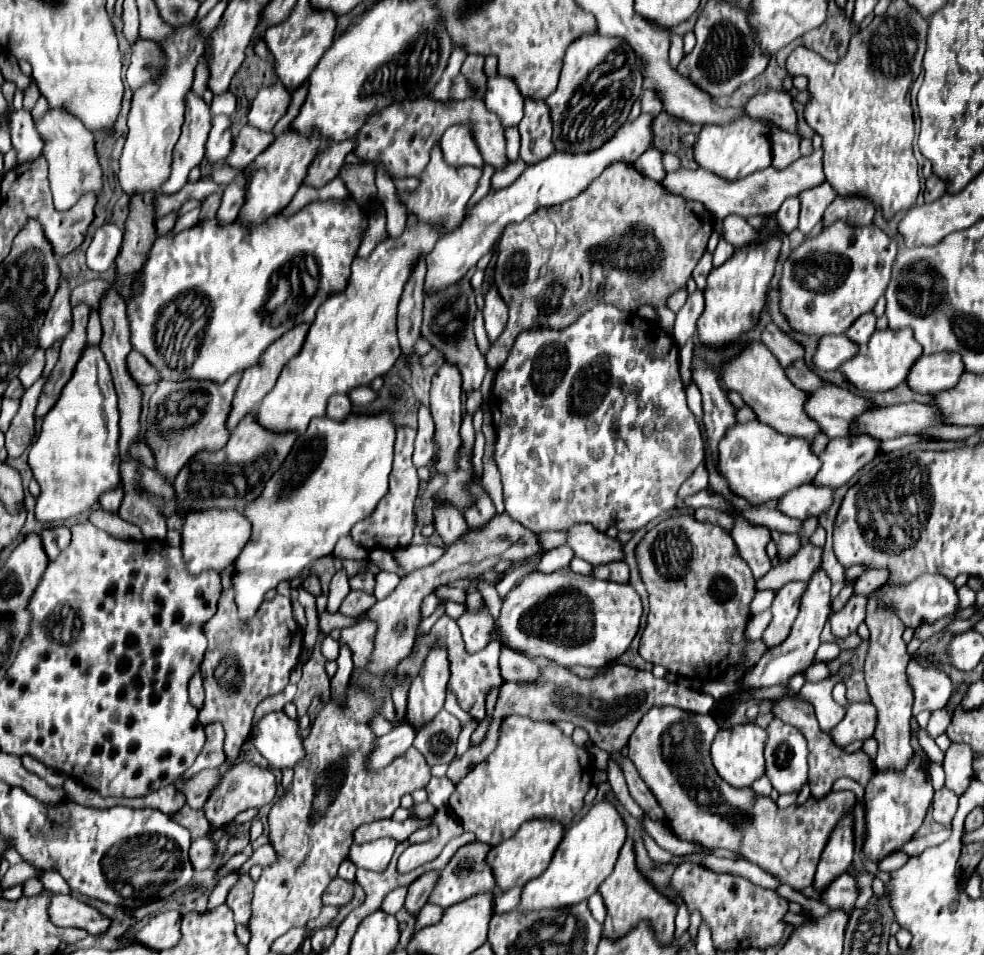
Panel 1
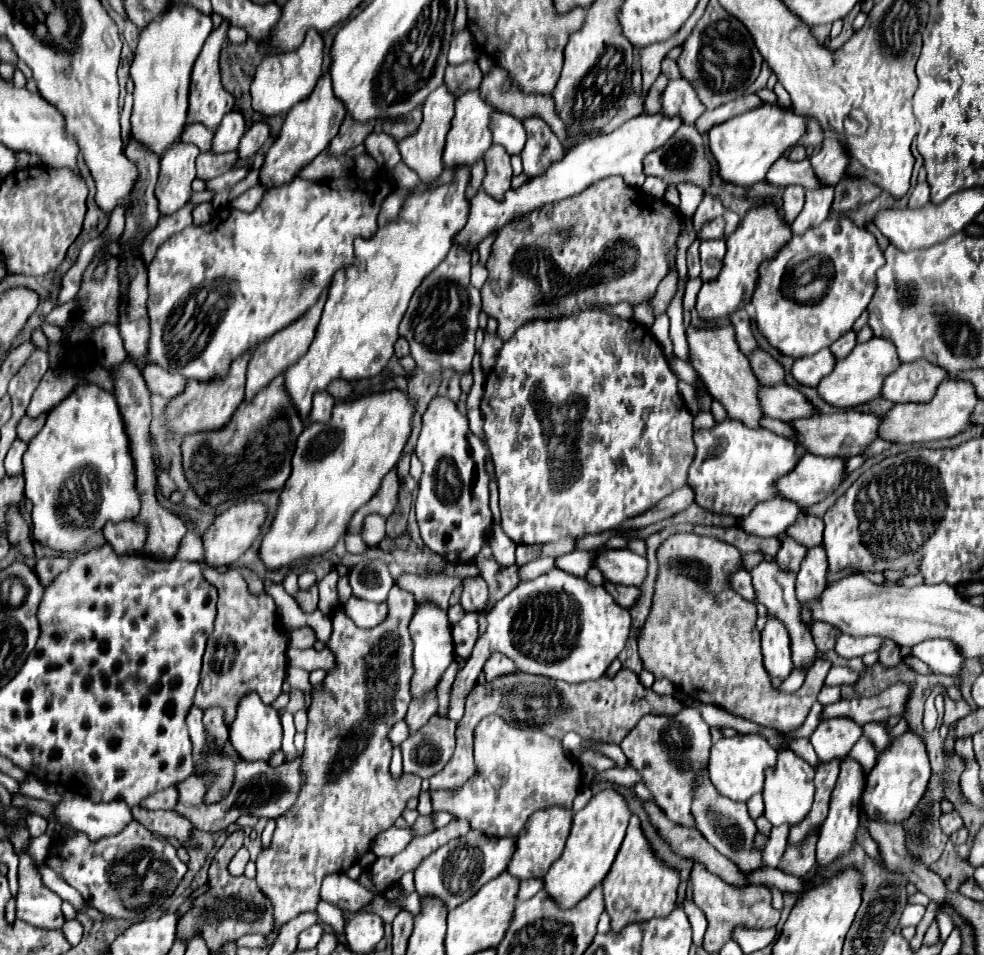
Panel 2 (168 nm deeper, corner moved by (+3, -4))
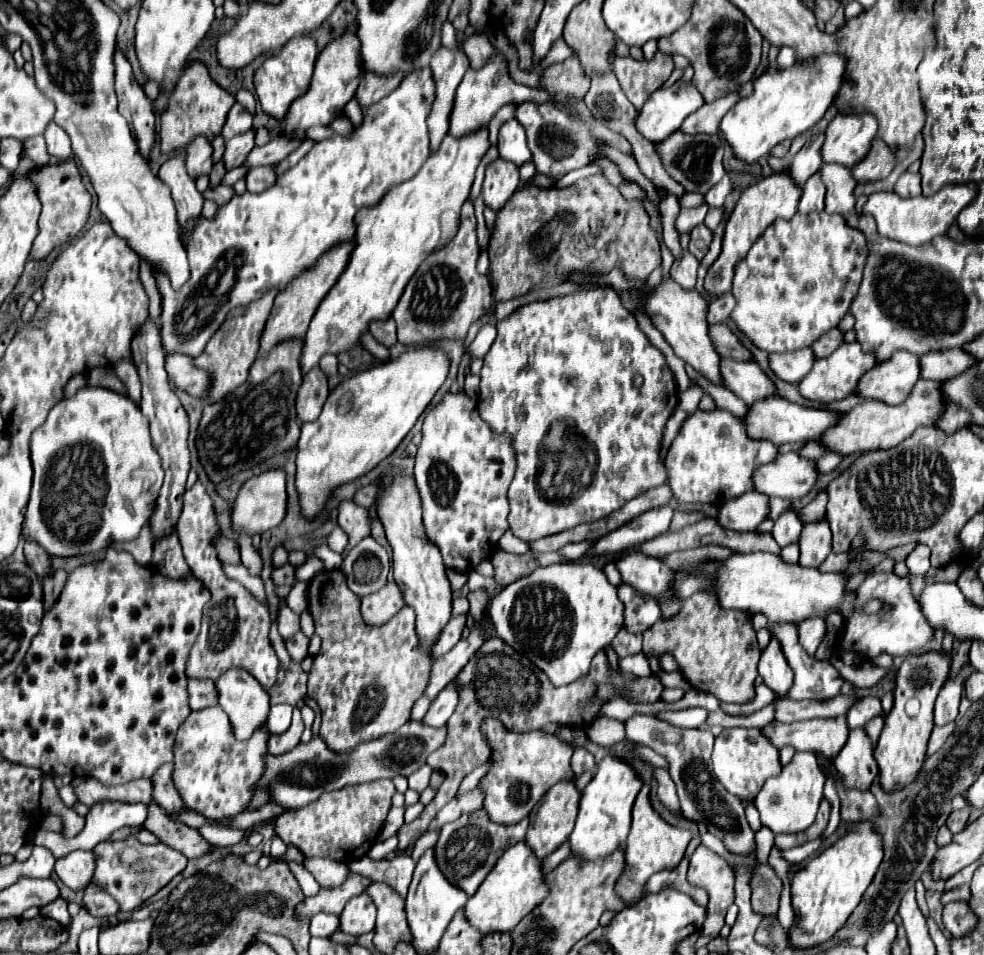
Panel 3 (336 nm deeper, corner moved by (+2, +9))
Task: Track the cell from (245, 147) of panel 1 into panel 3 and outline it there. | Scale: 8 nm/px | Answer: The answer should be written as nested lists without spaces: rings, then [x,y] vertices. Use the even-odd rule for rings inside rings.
[[[197,137],[193,143],[189,143],[189,147],[185,149],[185,167],[189,171],[191,179],[197,179],[199,175],[207,175],[213,167],[211,155],[213,155],[213,147],[207,139]]]

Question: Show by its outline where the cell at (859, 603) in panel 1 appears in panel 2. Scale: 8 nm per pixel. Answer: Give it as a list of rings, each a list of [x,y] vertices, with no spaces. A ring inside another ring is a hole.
[[[812,624],[812,636],[816,642],[816,648],[820,652],[830,652],[836,646],[836,640],[842,632],[836,632],[836,628],[828,628],[828,624]]]

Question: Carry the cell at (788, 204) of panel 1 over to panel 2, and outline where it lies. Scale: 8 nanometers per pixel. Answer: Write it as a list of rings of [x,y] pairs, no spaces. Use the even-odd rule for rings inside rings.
[[[788,186],[784,190],[784,206],[782,206],[782,210],[784,210],[784,220],[788,224],[792,224],[792,220],[800,214],[800,210],[804,206],[804,192],[806,190],[800,188],[800,186]]]

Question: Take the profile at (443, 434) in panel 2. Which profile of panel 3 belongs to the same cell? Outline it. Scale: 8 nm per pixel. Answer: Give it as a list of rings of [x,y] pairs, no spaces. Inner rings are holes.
[[[447,393],[443,401],[433,407],[423,421],[423,441],[415,457],[415,479],[423,499],[423,523],[429,539],[439,547],[447,569],[473,571],[481,561],[491,559],[499,549],[501,535],[509,529],[507,489],[515,475],[517,459],[509,435],[495,433],[477,415],[477,403],[465,393]]]

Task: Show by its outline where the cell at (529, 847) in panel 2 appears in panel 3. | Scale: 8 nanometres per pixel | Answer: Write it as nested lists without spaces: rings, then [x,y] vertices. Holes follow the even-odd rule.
[[[565,781],[565,783],[557,783],[553,785],[547,795],[543,795],[537,813],[535,813],[535,821],[529,825],[527,831],[527,843],[533,849],[533,853],[539,859],[545,859],[547,855],[551,855],[563,841],[569,839],[573,827],[575,827],[575,819],[577,819],[577,811],[579,811],[579,799],[581,793],[575,787],[575,781]]]

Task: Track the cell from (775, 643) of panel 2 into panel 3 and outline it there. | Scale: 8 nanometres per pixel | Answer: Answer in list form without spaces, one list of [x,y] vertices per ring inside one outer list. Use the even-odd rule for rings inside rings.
[[[773,637],[767,649],[761,653],[759,661],[759,675],[763,677],[763,683],[775,693],[775,695],[787,695],[789,687],[793,687],[793,669],[789,667],[779,641]]]

